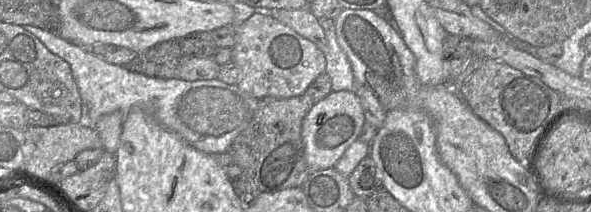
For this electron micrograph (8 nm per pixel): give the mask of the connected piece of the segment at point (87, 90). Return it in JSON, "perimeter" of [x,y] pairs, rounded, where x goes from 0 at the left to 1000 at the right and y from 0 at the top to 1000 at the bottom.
{"perimeter":[[[52,118],[37,127],[118,307],[137,458],[139,557],[132,585],[152,604],[159,604],[179,538],[206,524],[212,547],[232,509],[330,703],[354,731],[376,726],[420,594],[440,481],[408,429],[403,401],[387,401],[369,373],[315,382],[299,363],[272,373],[227,344],[103,179],[91,137]]]}

